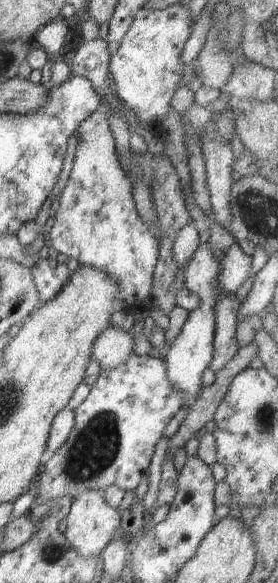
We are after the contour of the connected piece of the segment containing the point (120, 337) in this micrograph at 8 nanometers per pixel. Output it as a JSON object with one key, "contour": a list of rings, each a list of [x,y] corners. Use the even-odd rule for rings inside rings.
{"contour":[[[109,325],[97,336],[91,349],[91,359],[95,360],[101,369],[113,370],[127,362],[127,358],[134,354],[133,336],[121,328]]]}

